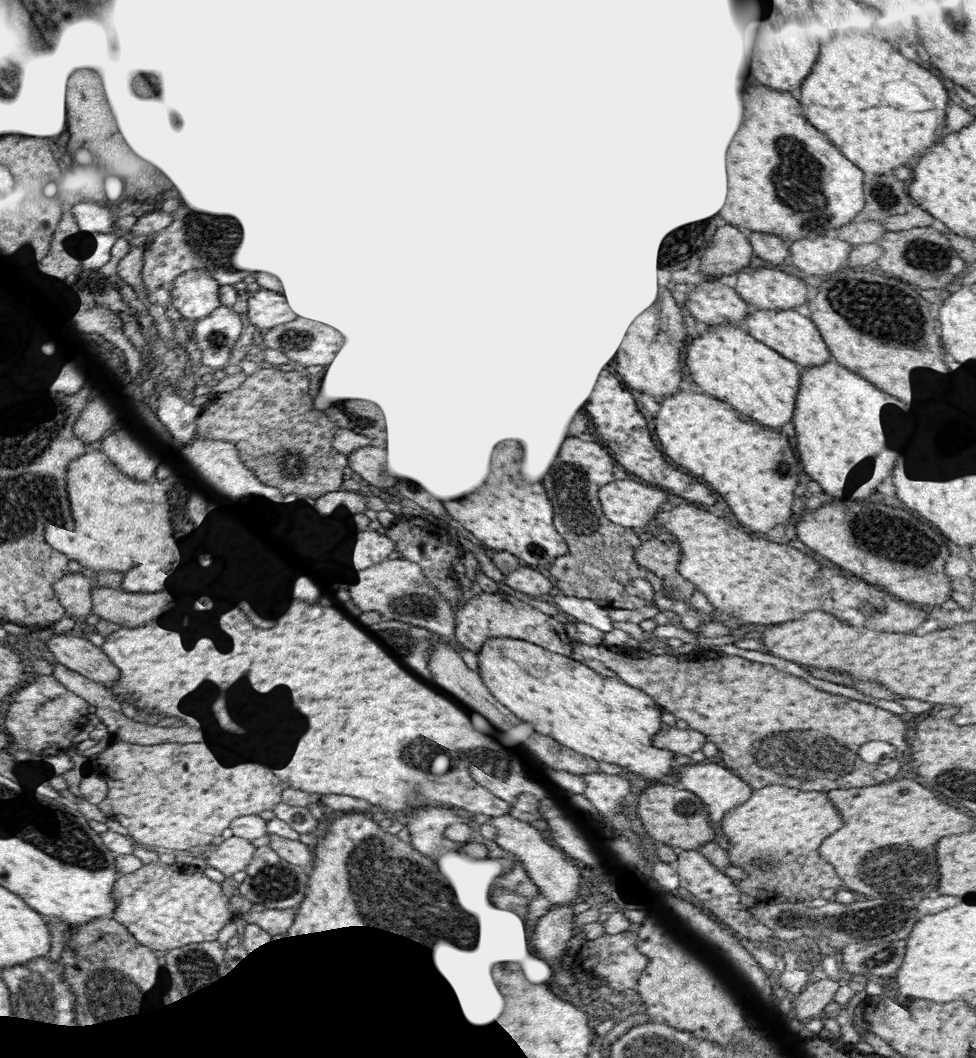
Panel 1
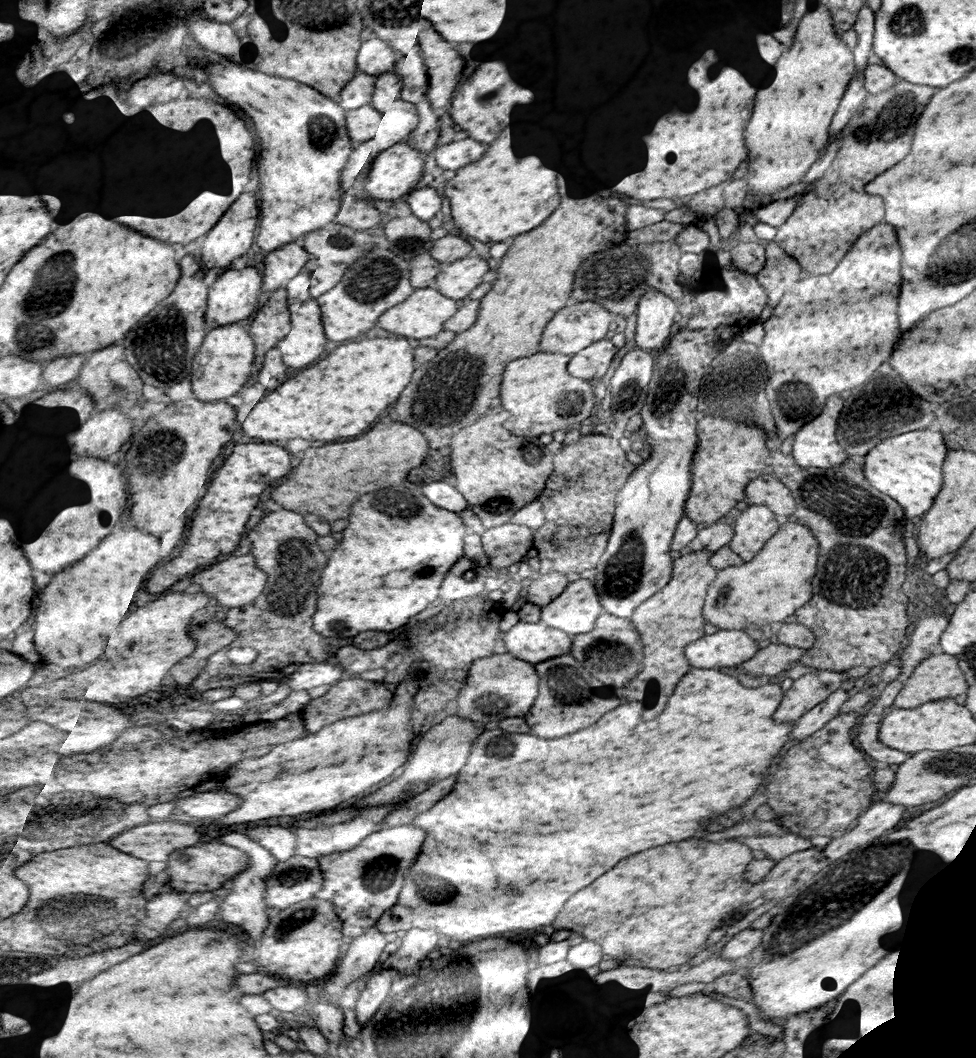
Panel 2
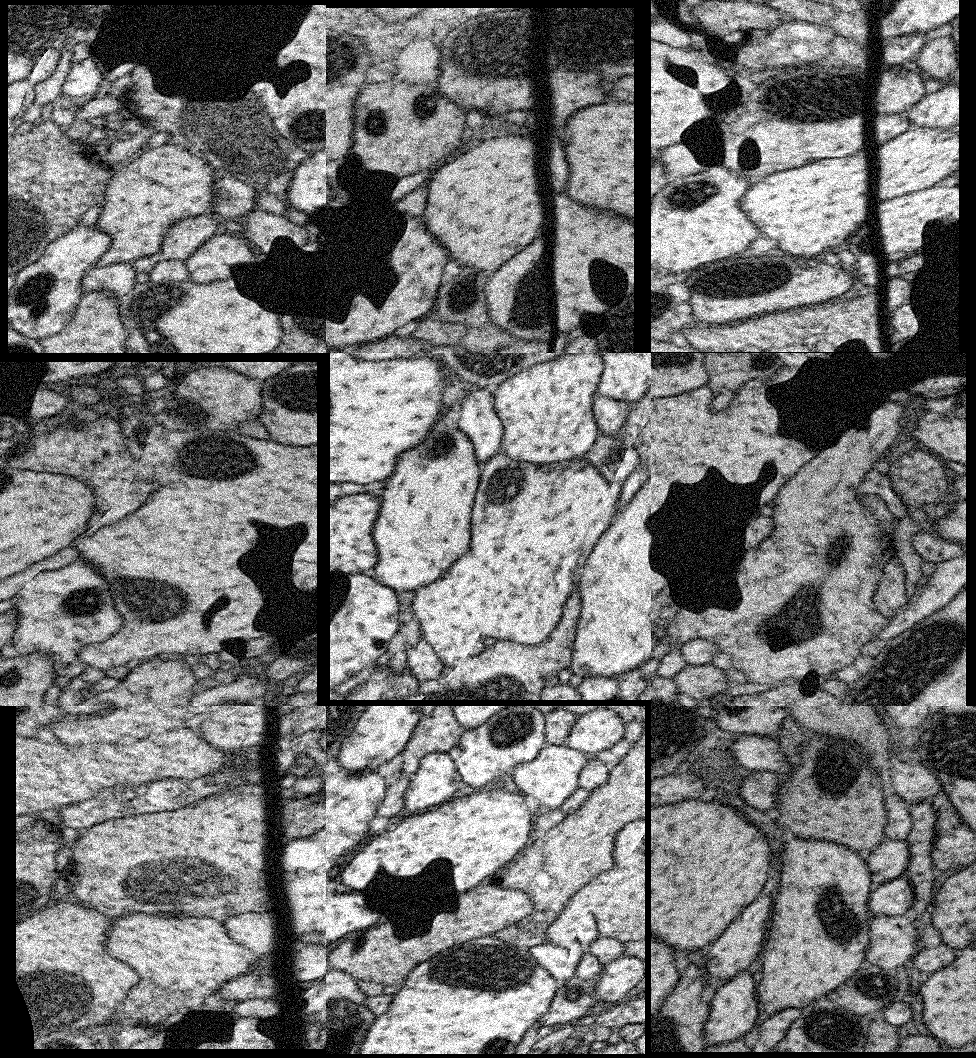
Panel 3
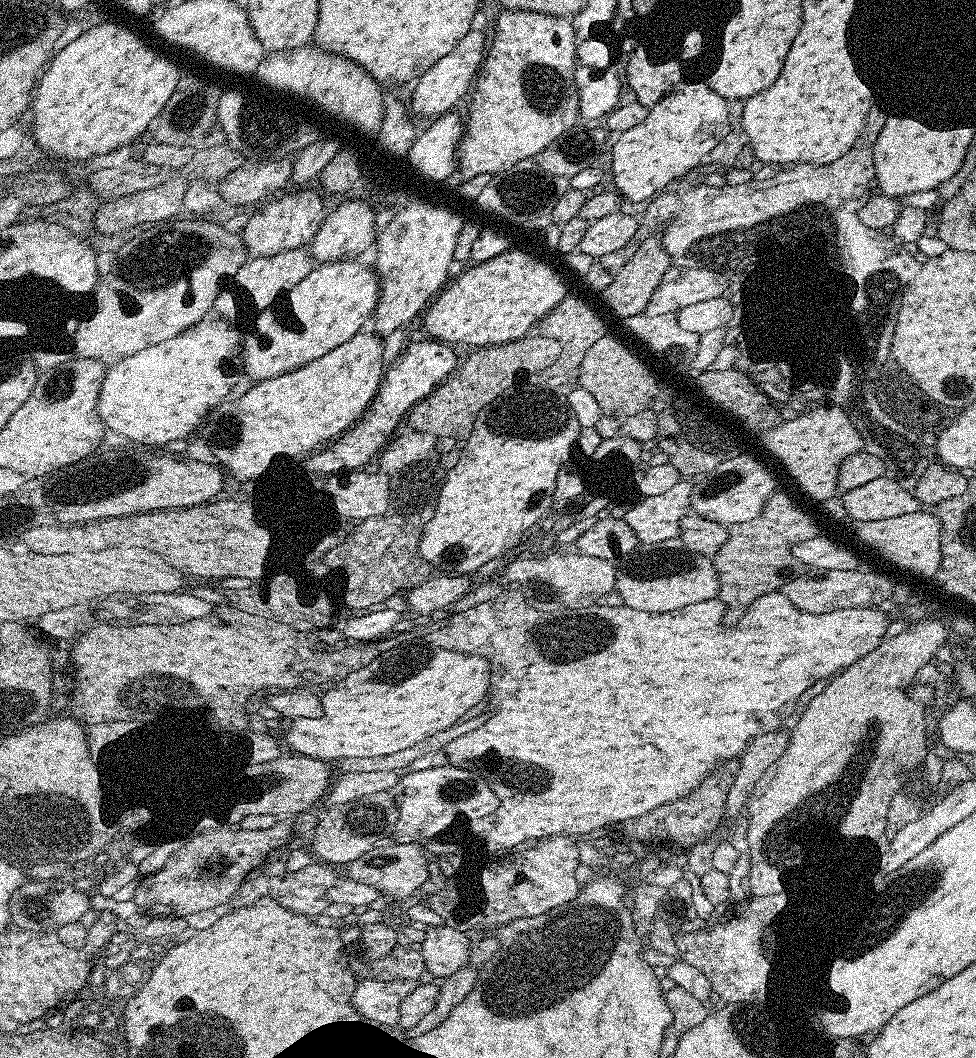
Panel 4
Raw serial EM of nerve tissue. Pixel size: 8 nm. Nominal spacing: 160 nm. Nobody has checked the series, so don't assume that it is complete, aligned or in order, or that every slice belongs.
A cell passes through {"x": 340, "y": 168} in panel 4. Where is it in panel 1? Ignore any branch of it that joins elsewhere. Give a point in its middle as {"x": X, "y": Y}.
{"x": 726, "y": 254}

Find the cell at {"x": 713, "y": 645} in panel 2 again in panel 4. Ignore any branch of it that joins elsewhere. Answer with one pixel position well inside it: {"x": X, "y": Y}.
{"x": 833, "y": 555}

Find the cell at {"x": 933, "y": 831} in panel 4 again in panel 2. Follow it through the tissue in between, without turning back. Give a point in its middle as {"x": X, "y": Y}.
{"x": 877, "y": 821}

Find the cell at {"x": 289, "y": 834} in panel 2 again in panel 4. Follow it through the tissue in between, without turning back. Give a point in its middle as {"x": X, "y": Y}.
{"x": 357, "y": 785}

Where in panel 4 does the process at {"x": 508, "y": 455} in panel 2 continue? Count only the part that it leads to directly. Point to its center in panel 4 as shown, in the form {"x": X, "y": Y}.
{"x": 618, "y": 368}

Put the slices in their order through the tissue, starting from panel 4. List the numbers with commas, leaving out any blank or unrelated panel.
4, 3, 1, 2

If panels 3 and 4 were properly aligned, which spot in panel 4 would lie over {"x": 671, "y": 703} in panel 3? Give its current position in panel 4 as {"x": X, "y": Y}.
{"x": 701, "y": 911}

